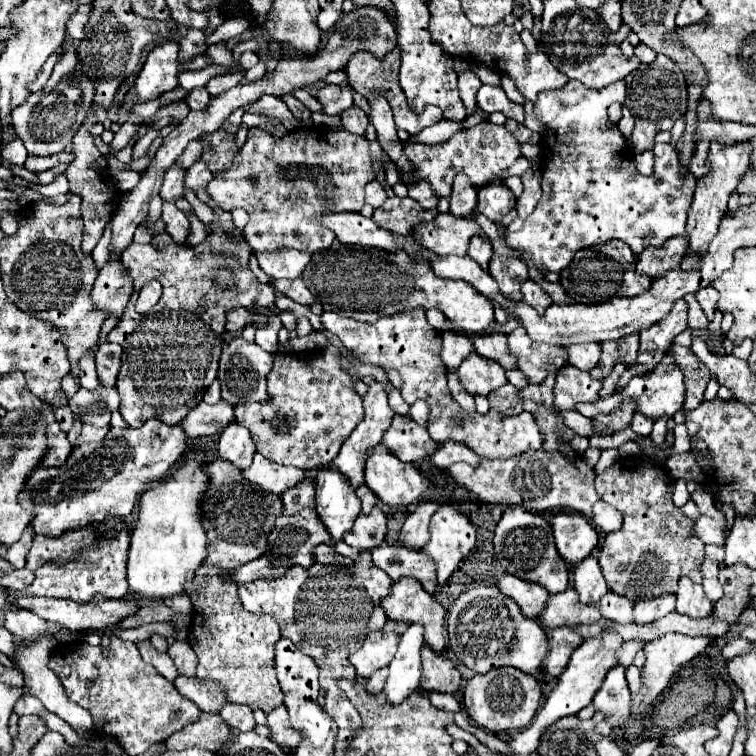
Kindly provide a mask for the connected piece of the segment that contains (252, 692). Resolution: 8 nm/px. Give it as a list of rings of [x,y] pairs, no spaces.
[[[203,564],[191,584],[187,584],[187,594],[193,604],[193,620],[189,626],[187,640],[197,654],[197,676],[211,678],[217,682],[227,682],[227,700],[235,704],[247,704],[253,710],[263,710],[269,714],[275,706],[283,704],[283,692],[275,676],[275,644],[281,636],[277,622],[265,614],[251,614],[243,608],[237,582],[231,580],[229,570]]]

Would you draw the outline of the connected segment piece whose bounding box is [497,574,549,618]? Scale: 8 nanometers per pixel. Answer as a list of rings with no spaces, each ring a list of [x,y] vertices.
[[[503,574],[497,582],[497,588],[503,594],[511,596],[521,606],[521,612],[527,618],[539,618],[539,612],[543,612],[547,604],[547,596],[549,596],[549,592],[543,590],[539,584],[525,582],[511,574]]]

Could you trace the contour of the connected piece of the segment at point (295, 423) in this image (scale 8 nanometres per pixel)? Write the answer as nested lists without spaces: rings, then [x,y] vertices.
[[[333,344],[325,350],[313,350],[313,352],[301,352],[301,354],[279,352],[275,356],[275,366],[271,374],[267,376],[269,398],[257,404],[237,404],[235,406],[235,422],[249,430],[259,454],[263,454],[265,458],[273,462],[279,462],[285,466],[297,466],[303,470],[325,466],[339,454],[347,436],[363,420],[363,398],[353,390],[355,378],[345,374],[343,368],[339,366],[341,358],[351,364],[361,364],[355,356],[351,358],[341,356],[341,352]]]

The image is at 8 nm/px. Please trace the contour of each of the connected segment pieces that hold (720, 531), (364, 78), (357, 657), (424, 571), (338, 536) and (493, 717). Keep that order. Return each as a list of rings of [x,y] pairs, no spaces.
[[[699,486],[693,492],[693,500],[701,510],[701,516],[695,520],[693,536],[699,536],[705,544],[725,546],[727,538],[727,520],[723,510],[715,508],[715,500],[711,492],[707,492],[703,486]]]
[[[395,46],[387,56],[383,56],[383,60],[375,60],[375,56],[367,56],[367,52],[357,52],[355,56],[351,56],[351,64],[347,64],[345,74],[347,74],[349,85],[367,101],[375,96],[375,92],[379,92],[379,96],[385,96],[393,108],[395,124],[413,136],[413,134],[419,134],[423,128],[437,124],[443,118],[443,114],[439,112],[439,108],[425,108],[419,116],[415,116],[415,112],[411,112],[411,108],[407,104],[407,96],[403,96],[403,90],[399,88],[399,64],[401,64],[399,46]]]
[[[375,630],[367,636],[365,644],[349,656],[349,662],[355,666],[357,676],[369,678],[375,670],[379,670],[391,662],[391,656],[395,656],[397,644],[399,644],[397,632]]]
[[[385,544],[385,546],[373,548],[371,554],[373,554],[373,564],[379,566],[383,572],[387,572],[393,582],[397,582],[403,576],[409,576],[419,580],[429,594],[437,592],[435,564],[431,564],[431,560],[423,556],[423,552]]]
[[[321,468],[317,482],[317,514],[327,526],[335,542],[343,540],[343,534],[353,528],[355,518],[361,512],[355,488],[343,480],[341,472],[335,468]]]
[[[501,668],[487,674],[475,674],[463,692],[463,702],[469,718],[489,732],[509,732],[525,728],[535,716],[541,702],[539,682],[515,668]]]

